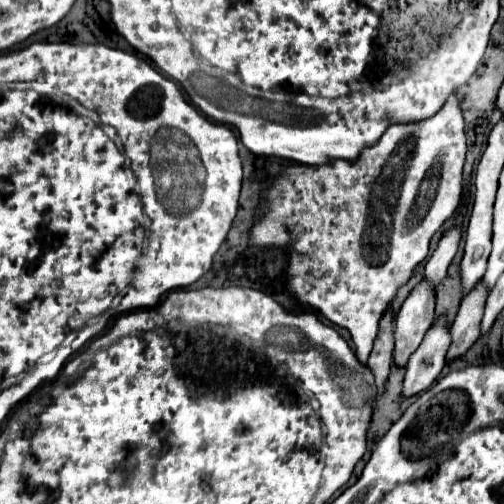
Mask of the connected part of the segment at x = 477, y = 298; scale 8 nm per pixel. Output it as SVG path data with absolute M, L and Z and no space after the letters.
M479 281L471 293L465 295L461 301L459 313L451 325L451 335L453 343L449 347L447 359L461 357L481 335L481 317L483 317L483 307L487 303L487 287L483 287L483 281Z

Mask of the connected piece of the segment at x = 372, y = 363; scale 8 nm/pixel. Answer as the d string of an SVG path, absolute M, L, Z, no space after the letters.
M387 307L387 311L381 317L381 323L379 323L379 335L375 339L373 351L367 361L367 365L375 373L379 393L383 391L383 383L385 383L391 363L393 363L393 333L395 333L395 311L393 311L393 307Z

